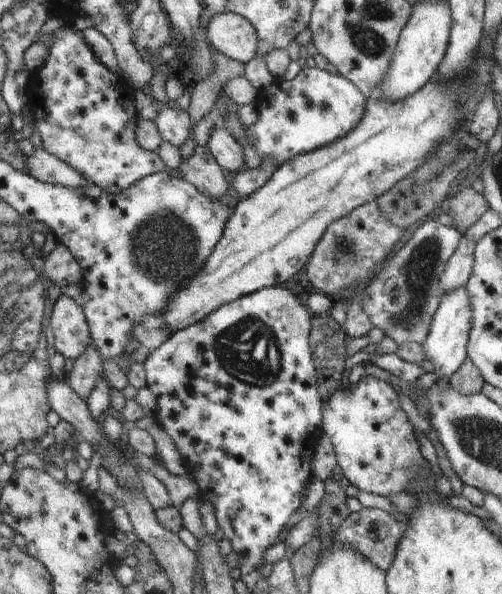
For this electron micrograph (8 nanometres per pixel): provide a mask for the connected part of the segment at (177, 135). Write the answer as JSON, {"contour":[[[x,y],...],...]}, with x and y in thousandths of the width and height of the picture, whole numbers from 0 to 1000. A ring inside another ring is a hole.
{"contour":[[[325,180],[307,205],[317,227],[349,247],[359,249],[382,227],[378,194],[361,182]]]}

